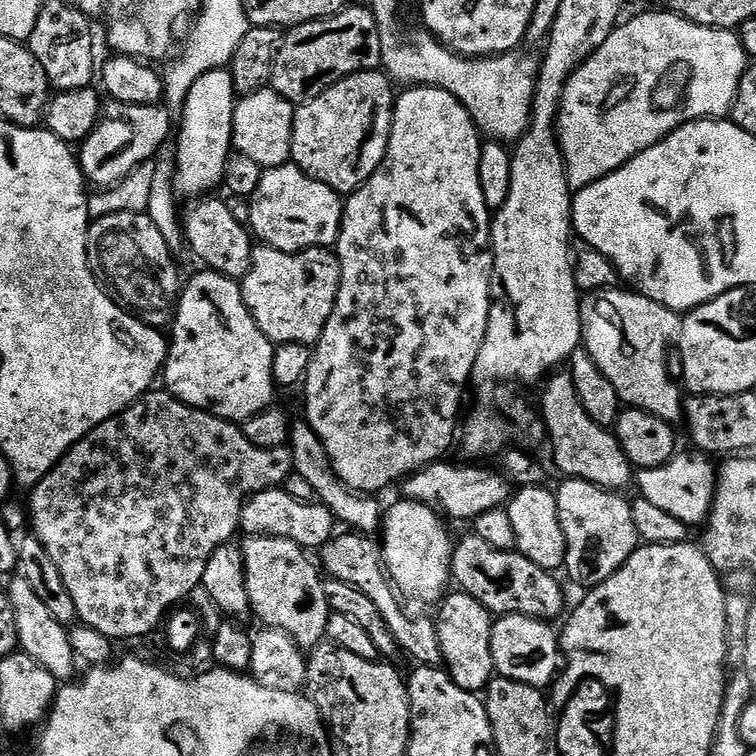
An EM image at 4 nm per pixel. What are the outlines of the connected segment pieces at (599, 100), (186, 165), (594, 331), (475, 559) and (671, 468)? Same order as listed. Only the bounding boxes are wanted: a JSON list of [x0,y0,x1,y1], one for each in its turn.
[[558,10,746,190],[174,68,238,198],[580,286,685,425],[452,534,564,622],[634,450,716,526]]

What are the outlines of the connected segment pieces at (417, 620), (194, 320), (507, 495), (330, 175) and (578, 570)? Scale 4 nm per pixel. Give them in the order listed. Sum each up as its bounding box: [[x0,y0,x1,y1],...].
[[318,534,444,666],[162,270,278,422],[403,463,514,522],[291,71,394,194],[555,478,642,590]]

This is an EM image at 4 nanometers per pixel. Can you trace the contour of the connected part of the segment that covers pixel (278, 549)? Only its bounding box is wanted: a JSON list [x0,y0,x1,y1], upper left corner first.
[243,536,330,650]

